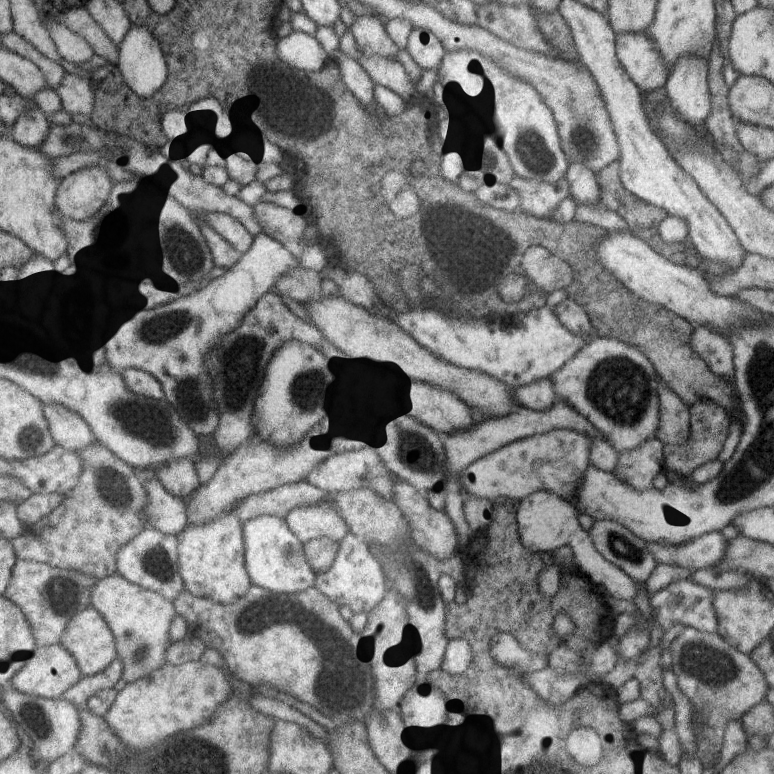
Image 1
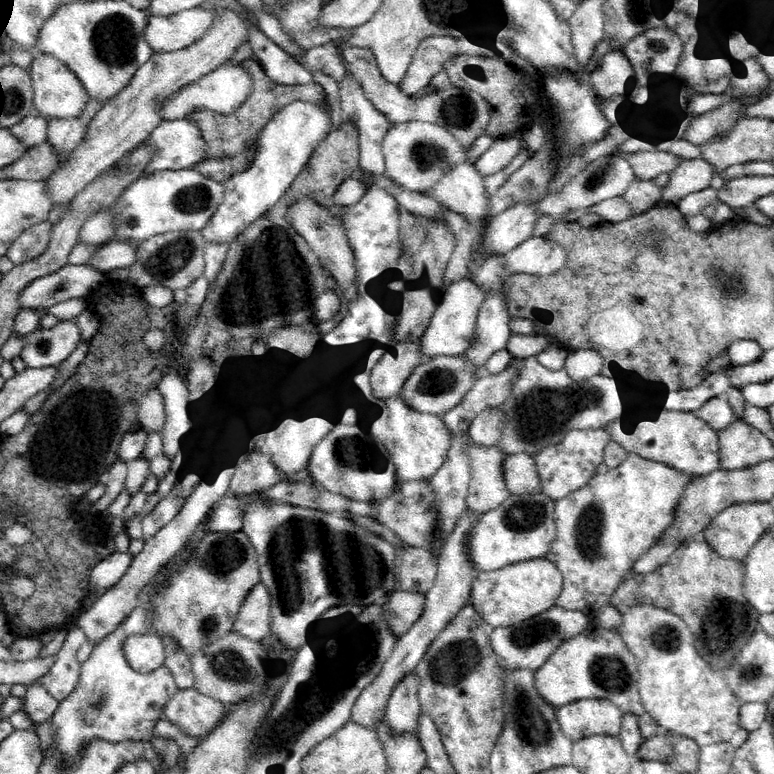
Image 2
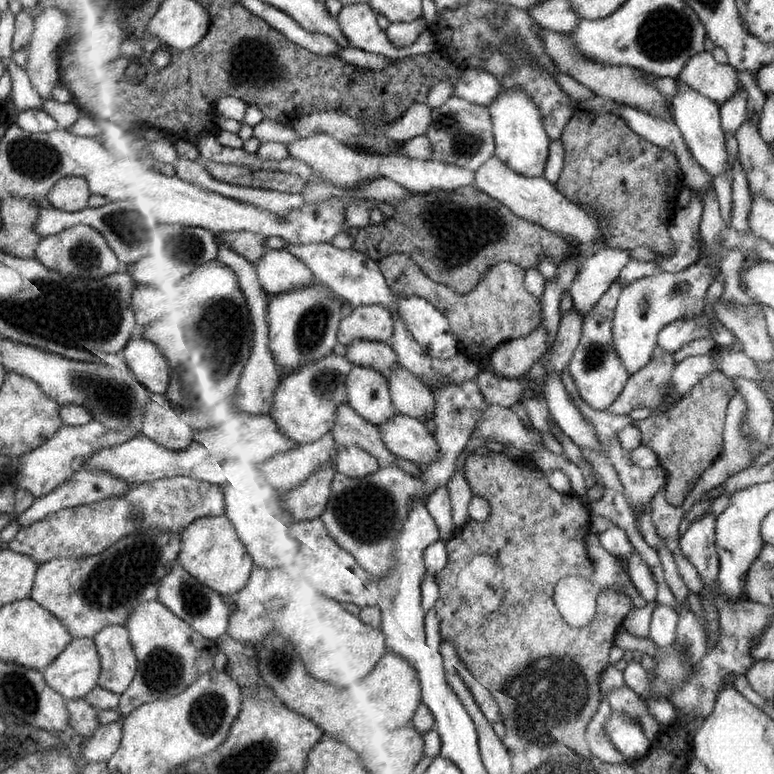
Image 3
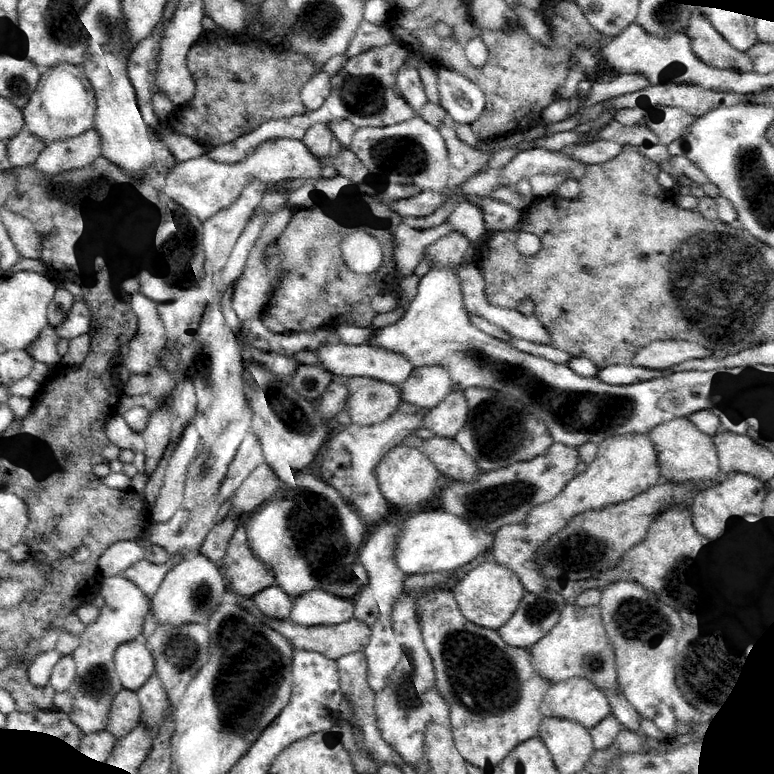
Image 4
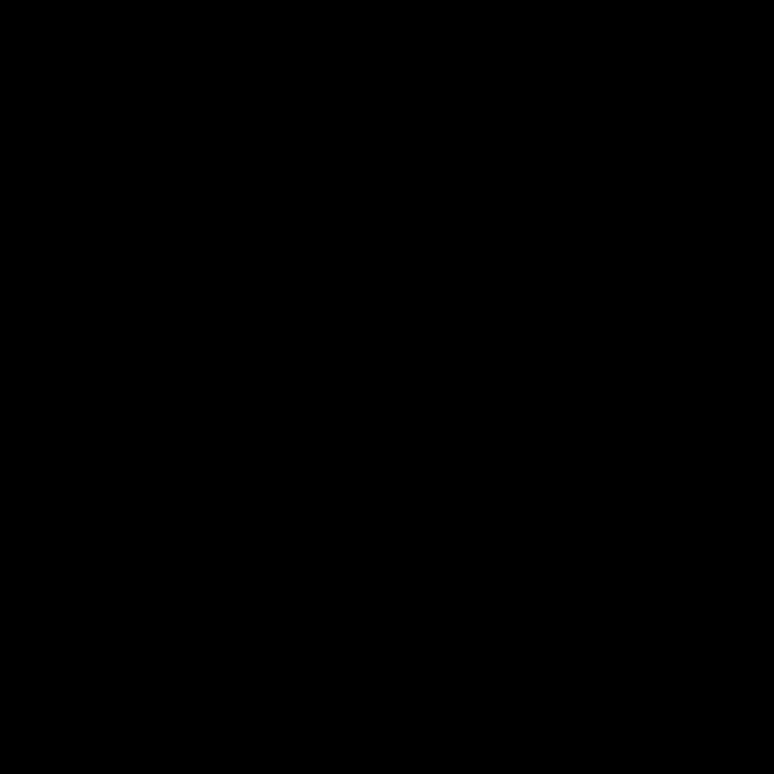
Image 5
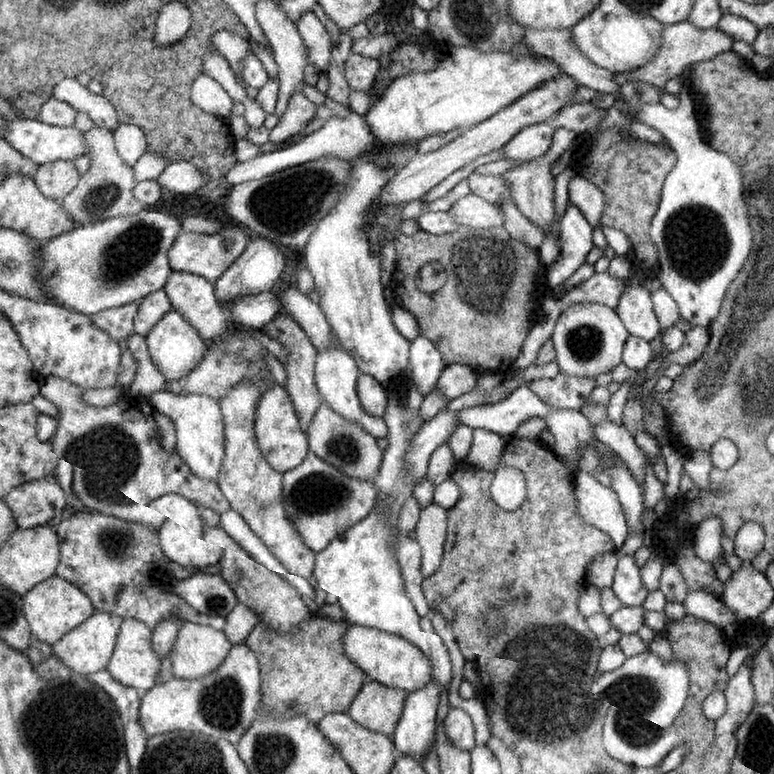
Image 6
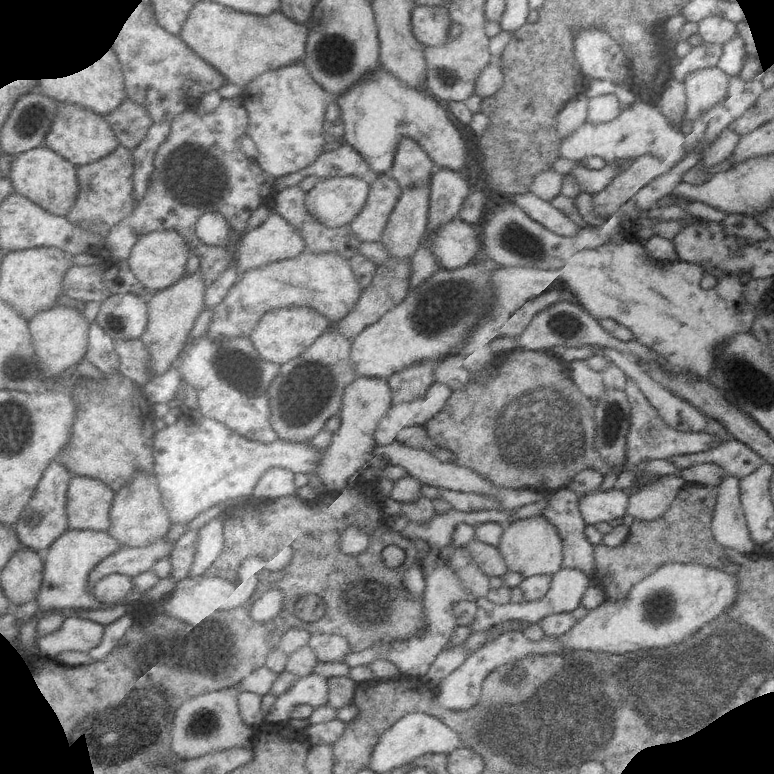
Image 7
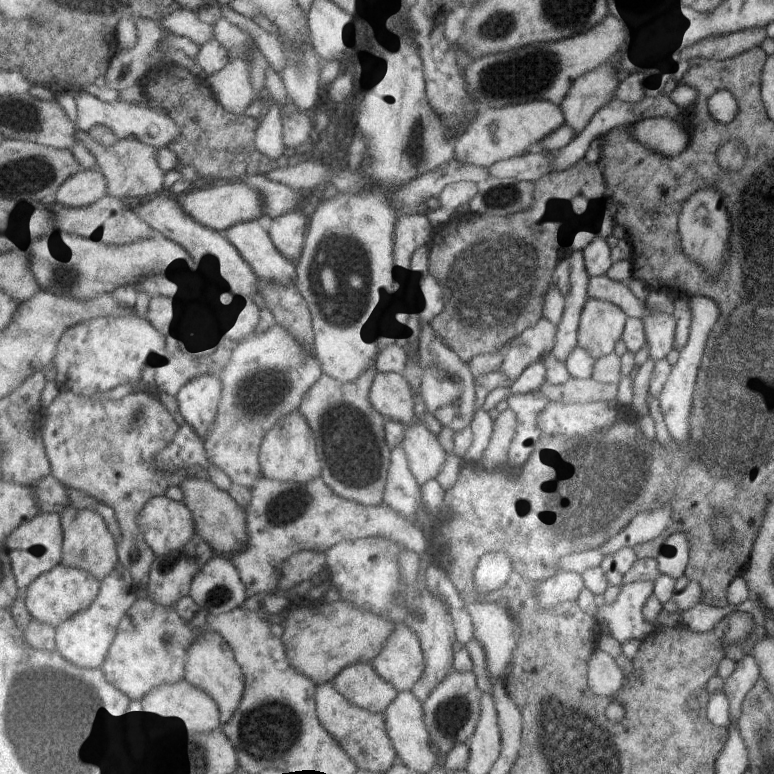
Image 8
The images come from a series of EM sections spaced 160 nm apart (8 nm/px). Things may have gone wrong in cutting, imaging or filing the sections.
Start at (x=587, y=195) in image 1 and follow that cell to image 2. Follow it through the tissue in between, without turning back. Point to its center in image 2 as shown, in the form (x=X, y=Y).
(x=181, y=145)

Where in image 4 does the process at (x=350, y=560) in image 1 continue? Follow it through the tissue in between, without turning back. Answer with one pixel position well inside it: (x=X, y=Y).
(x=505, y=495)

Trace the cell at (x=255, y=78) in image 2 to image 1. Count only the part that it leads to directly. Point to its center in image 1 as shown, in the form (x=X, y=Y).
(x=642, y=220)

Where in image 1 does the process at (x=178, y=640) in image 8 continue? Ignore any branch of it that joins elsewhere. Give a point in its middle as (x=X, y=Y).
(x=88, y=636)

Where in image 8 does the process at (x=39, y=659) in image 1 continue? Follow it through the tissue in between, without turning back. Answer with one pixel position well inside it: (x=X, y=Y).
(x=83, y=639)

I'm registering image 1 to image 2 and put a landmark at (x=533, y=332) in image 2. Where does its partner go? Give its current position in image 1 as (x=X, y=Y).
(x=468, y=520)

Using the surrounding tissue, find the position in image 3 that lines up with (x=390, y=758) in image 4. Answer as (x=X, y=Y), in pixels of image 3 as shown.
(x=45, y=477)

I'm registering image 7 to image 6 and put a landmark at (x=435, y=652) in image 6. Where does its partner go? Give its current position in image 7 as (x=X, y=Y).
(x=158, y=538)

